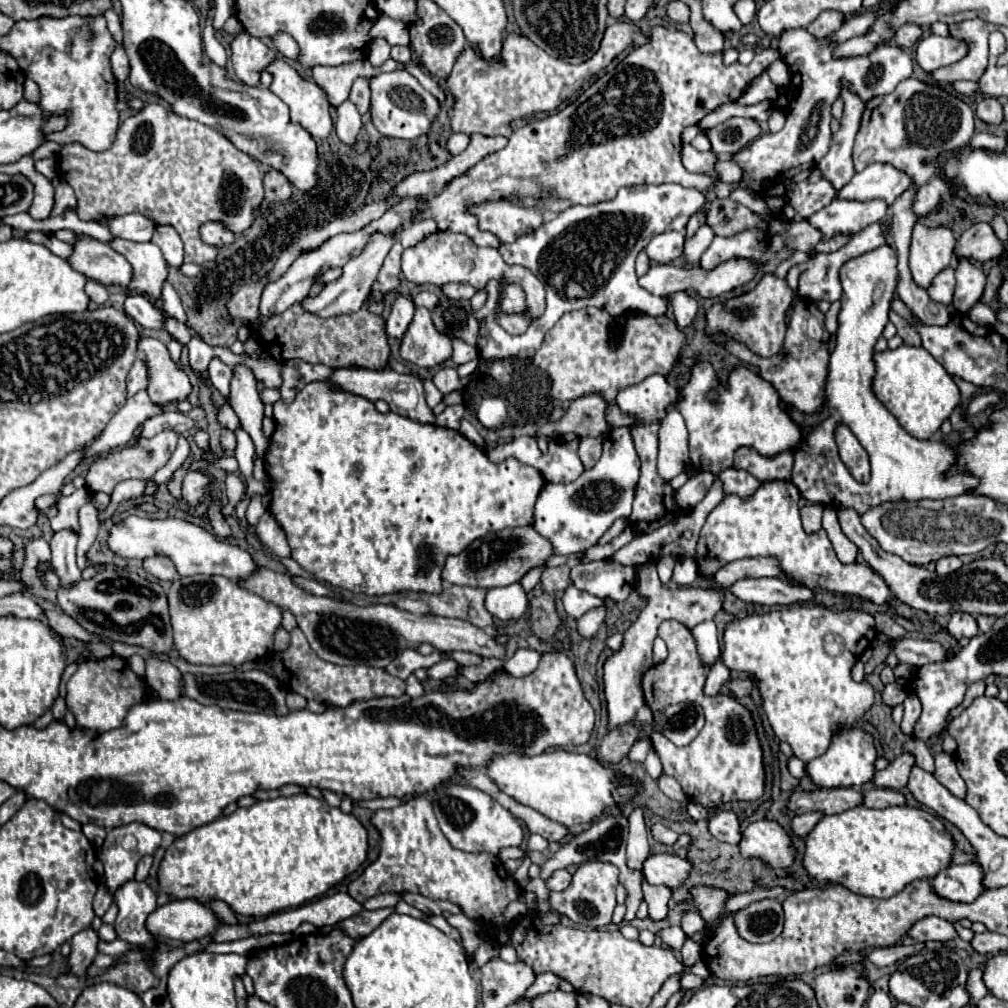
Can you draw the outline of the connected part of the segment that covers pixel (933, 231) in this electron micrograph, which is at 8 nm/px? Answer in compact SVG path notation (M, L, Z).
M920 221L914 225L910 245L910 271L920 287L926 289L932 283L932 277L936 277L936 273L952 263L954 245L956 237L950 227L926 227Z

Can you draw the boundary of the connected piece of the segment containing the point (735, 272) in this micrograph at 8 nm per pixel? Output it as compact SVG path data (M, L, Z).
M728 261L712 271L702 271L700 267L696 269L686 269L686 267L674 267L674 265L658 265L654 263L642 277L638 277L638 283L650 291L652 295L660 295L660 297L666 297L668 293L674 293L676 289L688 289L688 291L694 291L698 293L700 297L720 297L722 293L726 291L732 291L734 287L740 287L744 283L748 283L752 277L754 277L754 271L756 271L756 265L754 261Z

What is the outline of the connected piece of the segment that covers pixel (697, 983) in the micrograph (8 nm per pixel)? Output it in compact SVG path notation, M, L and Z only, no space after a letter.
M684 973L682 977L680 977L680 989L688 989L688 991L692 991L692 989L698 989L698 987L702 987L702 977L696 977L696 975L690 975L690 973Z

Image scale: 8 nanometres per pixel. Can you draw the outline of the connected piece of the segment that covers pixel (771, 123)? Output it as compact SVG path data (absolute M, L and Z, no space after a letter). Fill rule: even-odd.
M774 109L772 115L770 115L770 119L768 119L768 127L770 127L770 131L772 131L772 133L780 131L780 129L784 127L784 121L786 121L784 111L782 111L782 109Z

